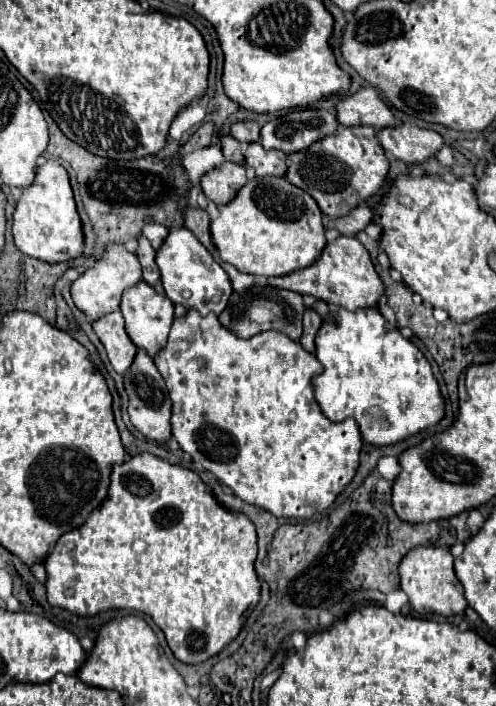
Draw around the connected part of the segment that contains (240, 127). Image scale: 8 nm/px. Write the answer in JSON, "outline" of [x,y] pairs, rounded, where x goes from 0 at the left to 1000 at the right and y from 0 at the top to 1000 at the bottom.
{"outline":[[[488,171],[488,174],[472,174],[464,183],[464,191],[472,197],[480,197],[488,205],[504,205],[524,200],[524,177],[512,171]]]}

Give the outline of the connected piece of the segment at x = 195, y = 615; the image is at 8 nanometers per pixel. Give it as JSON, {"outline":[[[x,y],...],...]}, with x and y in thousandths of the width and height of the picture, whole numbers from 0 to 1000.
{"outline":[[[302,642],[262,647],[226,667],[222,678],[218,707],[206,718],[190,721],[165,746],[129,755],[89,795],[101,857],[161,874],[190,874],[222,863],[282,865],[302,871],[331,894],[359,936],[399,942],[435,931],[480,902],[524,851],[528,829],[512,803],[520,786],[512,741],[488,727],[452,721],[435,710],[427,690],[391,667],[343,659]]]}

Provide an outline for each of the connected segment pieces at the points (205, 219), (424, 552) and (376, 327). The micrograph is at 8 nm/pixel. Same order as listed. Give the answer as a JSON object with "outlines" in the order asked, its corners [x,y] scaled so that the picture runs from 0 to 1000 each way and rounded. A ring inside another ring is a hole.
{"outlines":[[[[379,293],[371,302],[371,319],[375,319],[375,324],[383,324],[399,336],[399,341],[407,341],[419,350],[419,356],[435,358],[427,336],[423,336],[423,307],[411,296]]],[[[839,775],[831,778],[806,797],[806,820],[810,820],[810,837],[827,848],[827,860],[843,871],[931,871],[940,857],[940,846],[931,840],[931,829],[915,812],[915,789],[895,775]]],[[[677,438],[673,452],[657,452],[637,477],[637,508],[653,520],[653,525],[633,537],[633,557],[653,588],[673,599],[685,599],[702,591],[718,593],[734,625],[746,630],[762,633],[794,630],[863,605],[883,602],[895,593],[895,568],[887,559],[883,540],[875,537],[871,517],[831,483],[806,475],[798,460],[786,460],[782,469],[778,452],[754,438],[726,438],[726,441]],[[750,576],[770,579],[774,596],[758,596],[746,591]]]]}

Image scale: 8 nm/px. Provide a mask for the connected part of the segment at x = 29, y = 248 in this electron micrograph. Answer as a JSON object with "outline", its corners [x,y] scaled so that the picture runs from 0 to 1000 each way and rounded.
{"outline":[[[97,225],[85,237],[77,237],[73,256],[44,271],[44,279],[28,299],[24,330],[32,350],[48,361],[93,373],[141,370],[169,358],[169,324],[141,265],[141,248],[125,234],[117,234],[113,225]]]}

